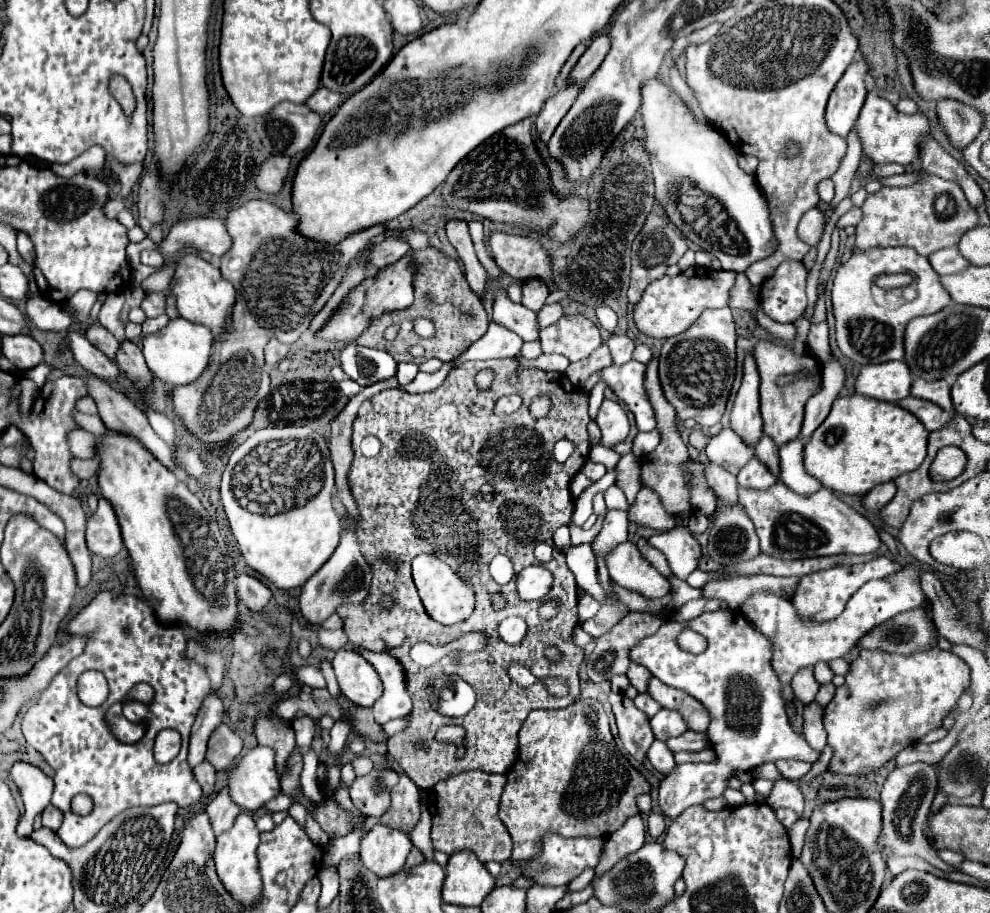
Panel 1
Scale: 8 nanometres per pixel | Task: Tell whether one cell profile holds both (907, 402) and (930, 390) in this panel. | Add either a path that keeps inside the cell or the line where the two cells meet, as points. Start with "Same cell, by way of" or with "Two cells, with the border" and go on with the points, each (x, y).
Two cells, with the border (910, 396), (931, 401), (946, 411), (953, 410)

